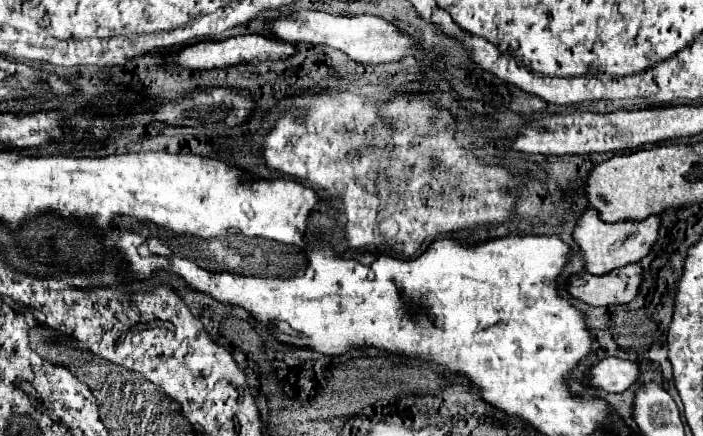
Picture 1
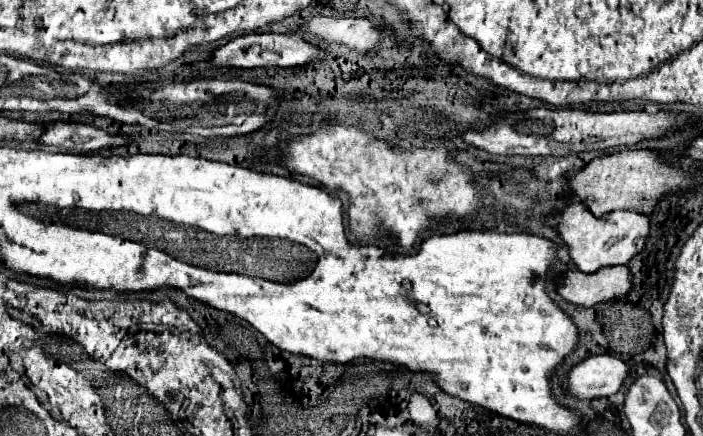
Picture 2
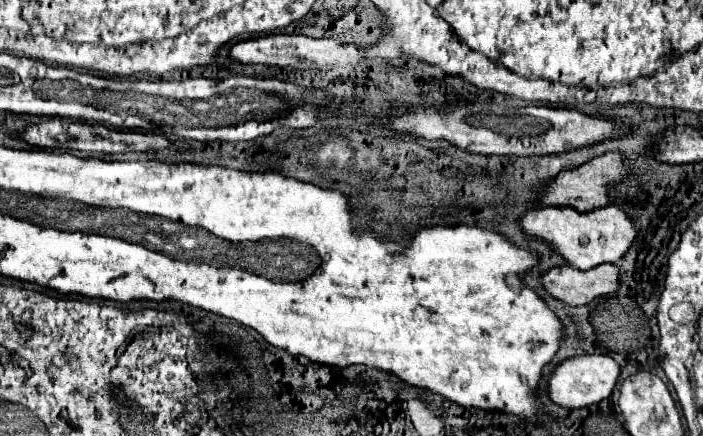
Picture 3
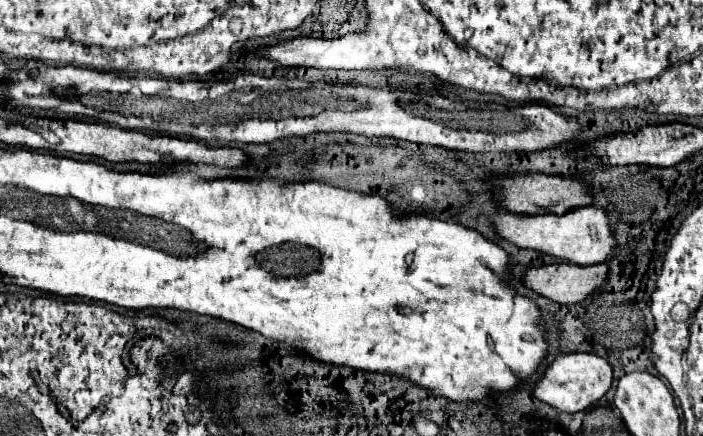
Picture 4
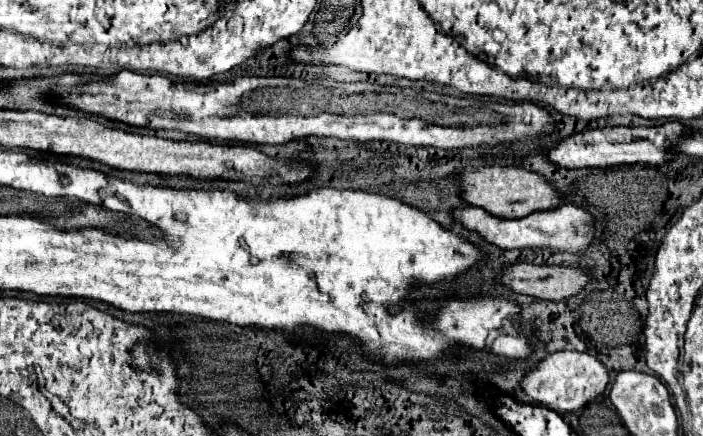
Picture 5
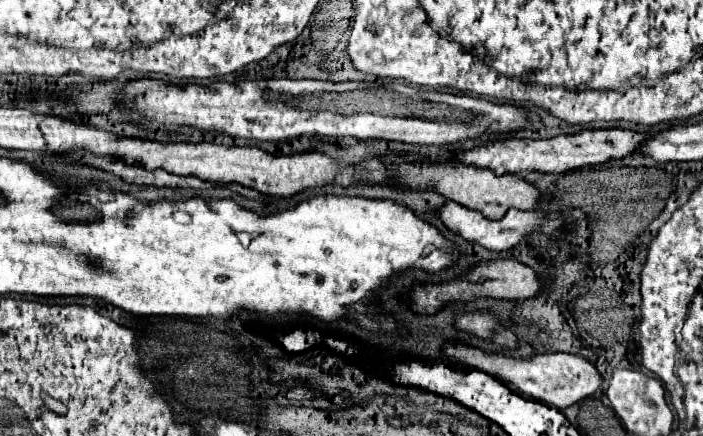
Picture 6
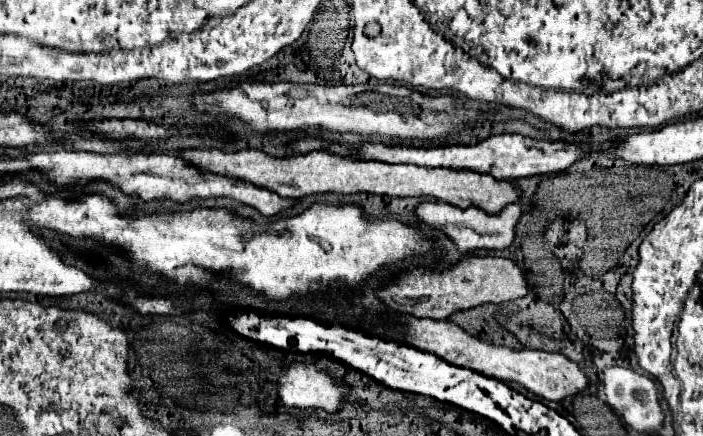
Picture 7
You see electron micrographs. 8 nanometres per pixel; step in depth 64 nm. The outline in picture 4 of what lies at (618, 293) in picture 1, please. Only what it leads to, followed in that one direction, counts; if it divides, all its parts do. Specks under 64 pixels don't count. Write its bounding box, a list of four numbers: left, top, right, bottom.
[522,264,606,304]

